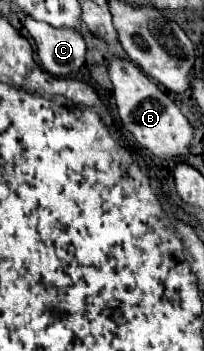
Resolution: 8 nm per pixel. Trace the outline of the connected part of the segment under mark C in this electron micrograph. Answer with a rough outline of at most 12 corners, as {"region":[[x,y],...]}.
{"region":[[32,16],[24,26],[42,68],[70,76],[84,64],[78,30],[54,28]]}

